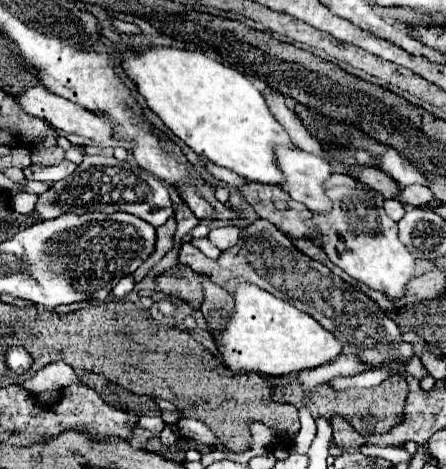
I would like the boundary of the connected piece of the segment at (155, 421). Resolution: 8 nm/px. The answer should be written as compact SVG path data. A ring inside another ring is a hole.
M141 416L138 427L159 435L164 429L164 424L160 416Z

